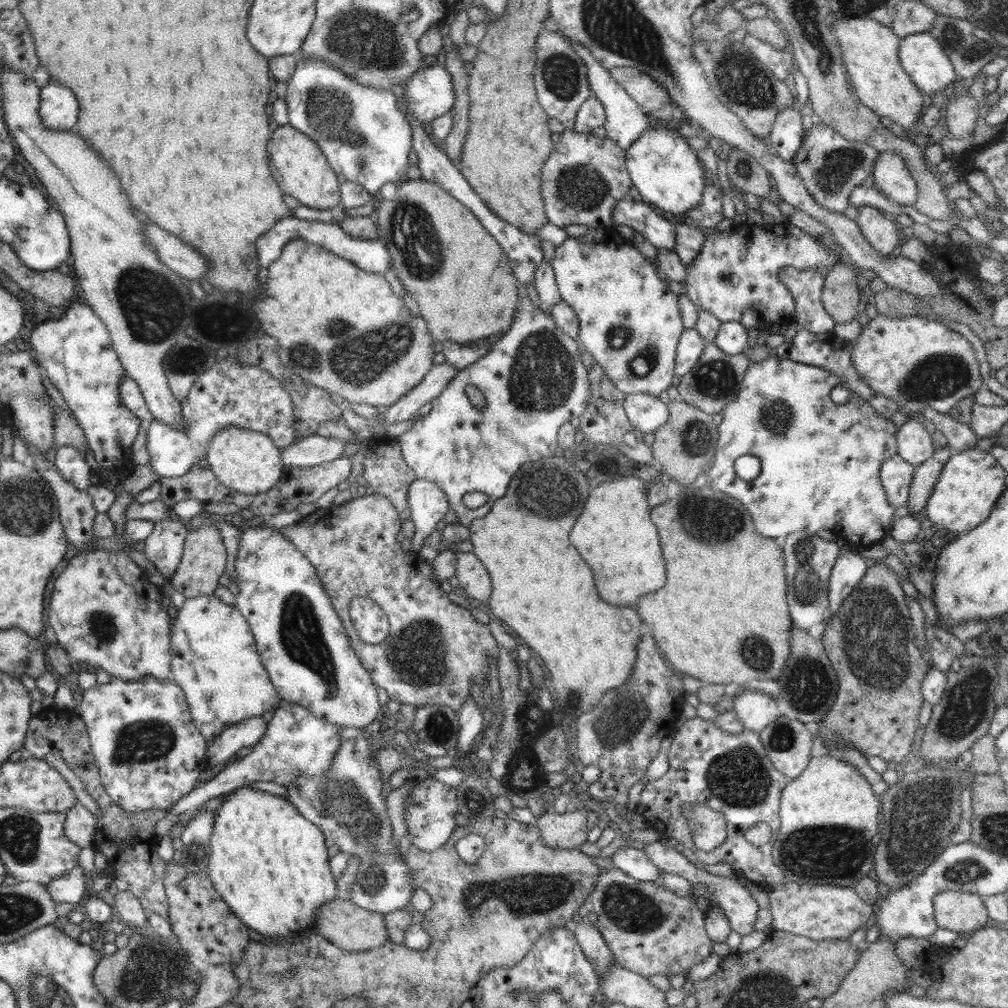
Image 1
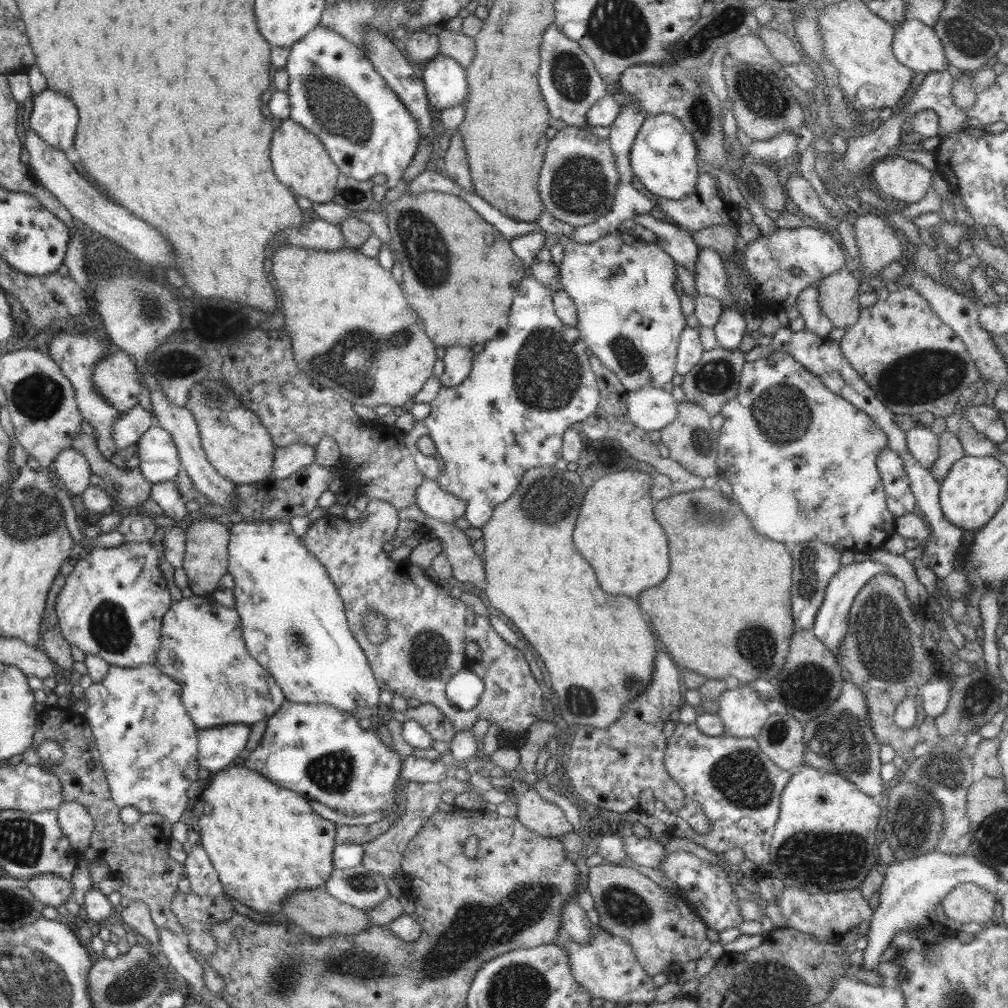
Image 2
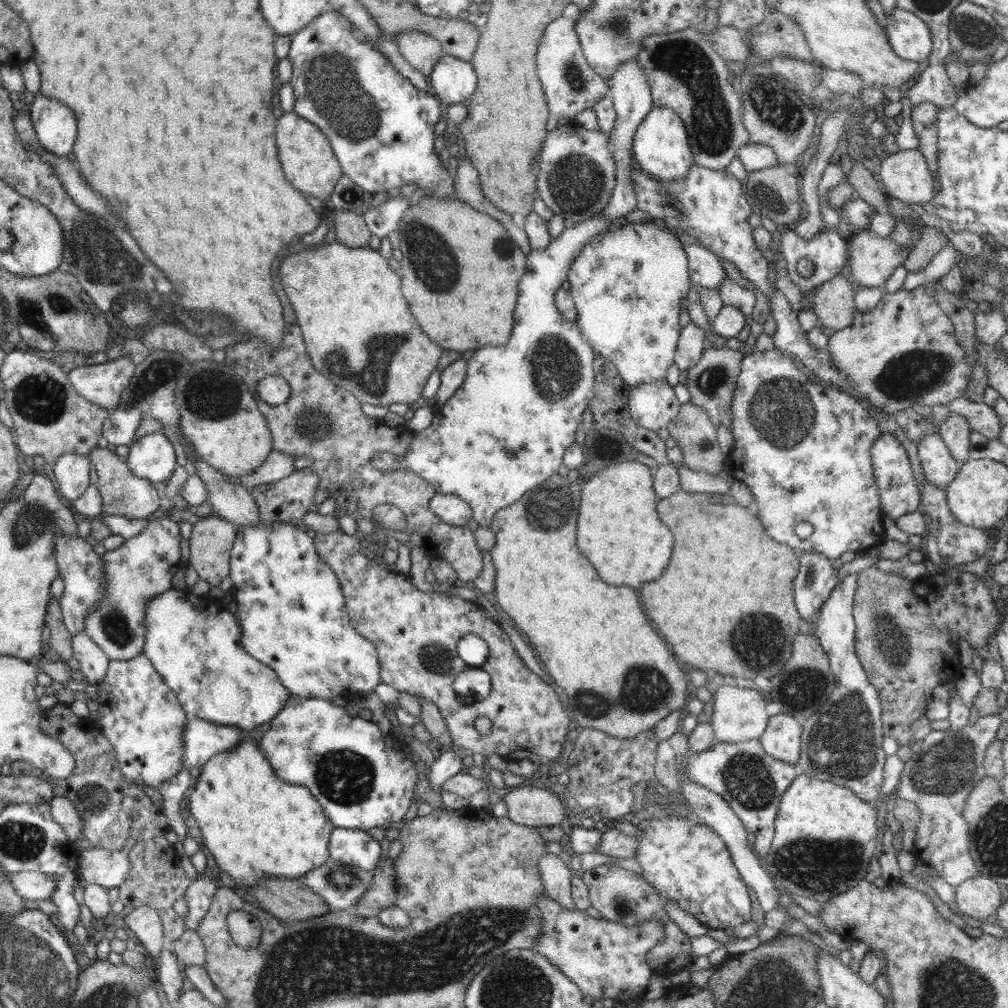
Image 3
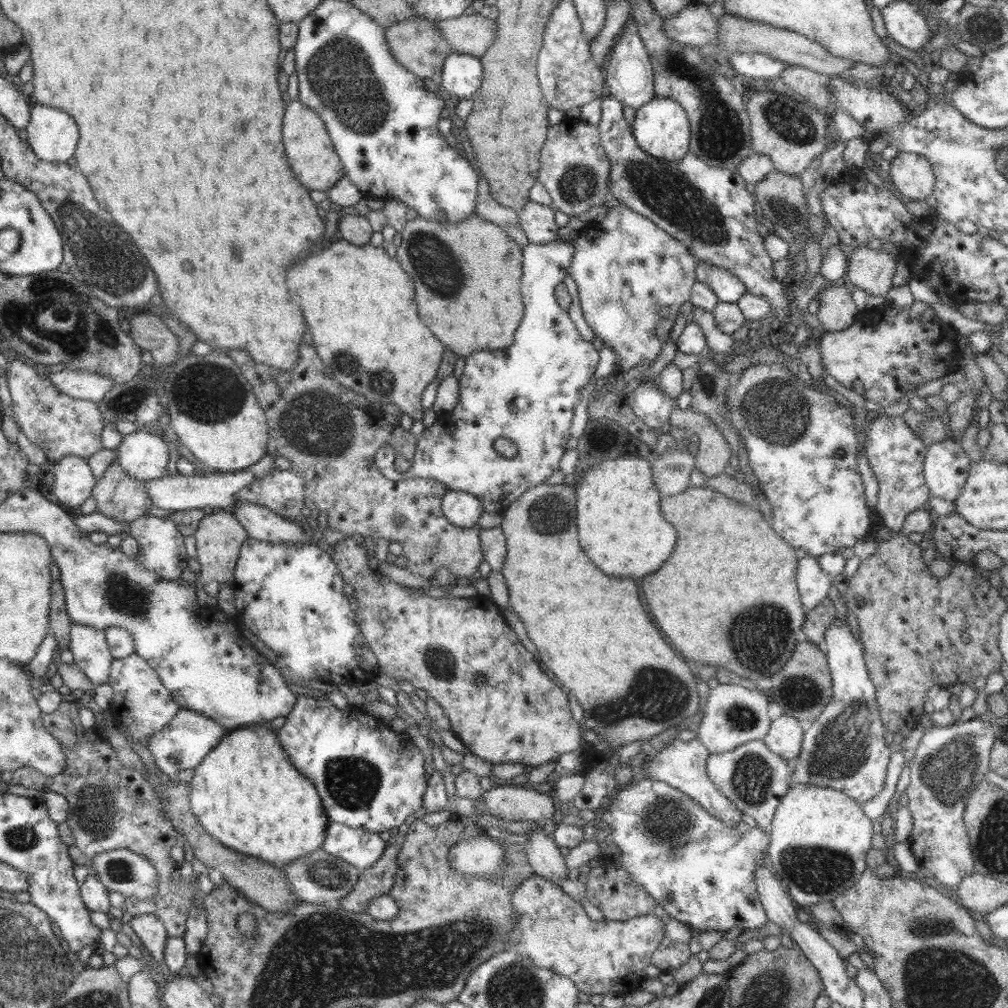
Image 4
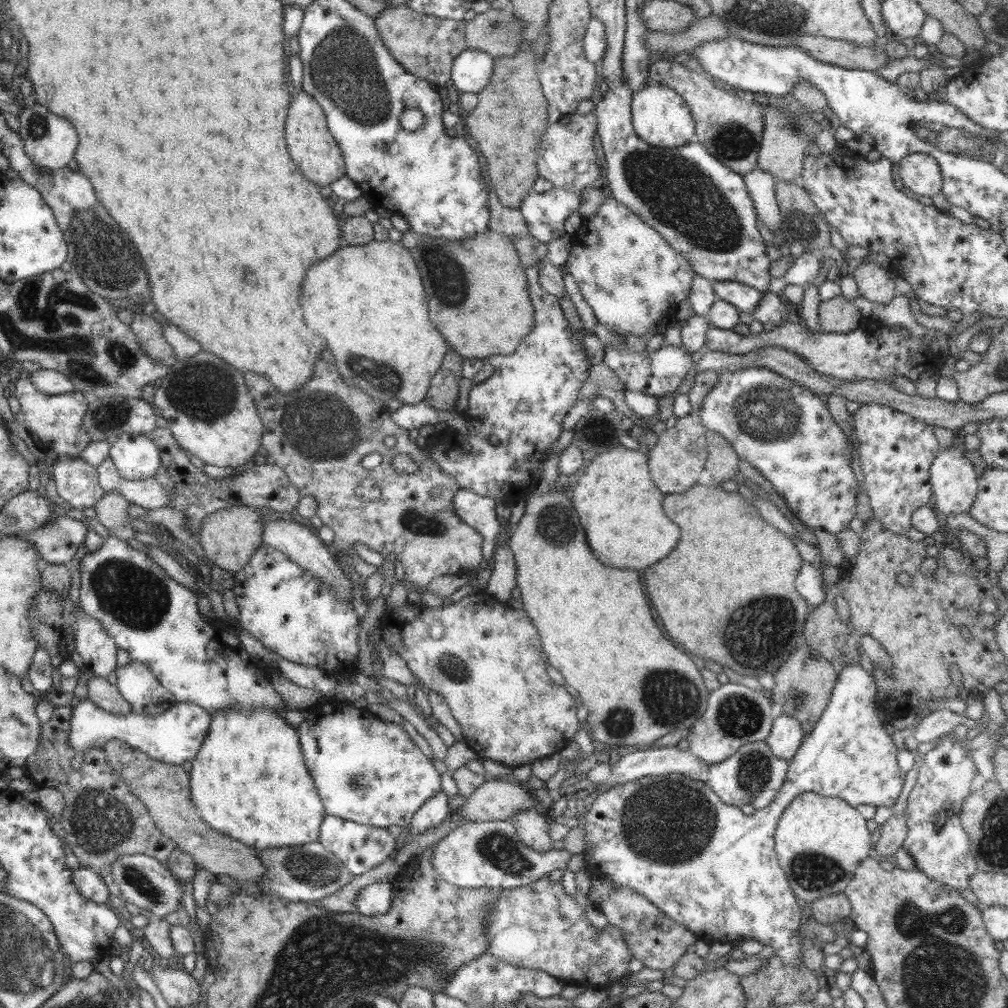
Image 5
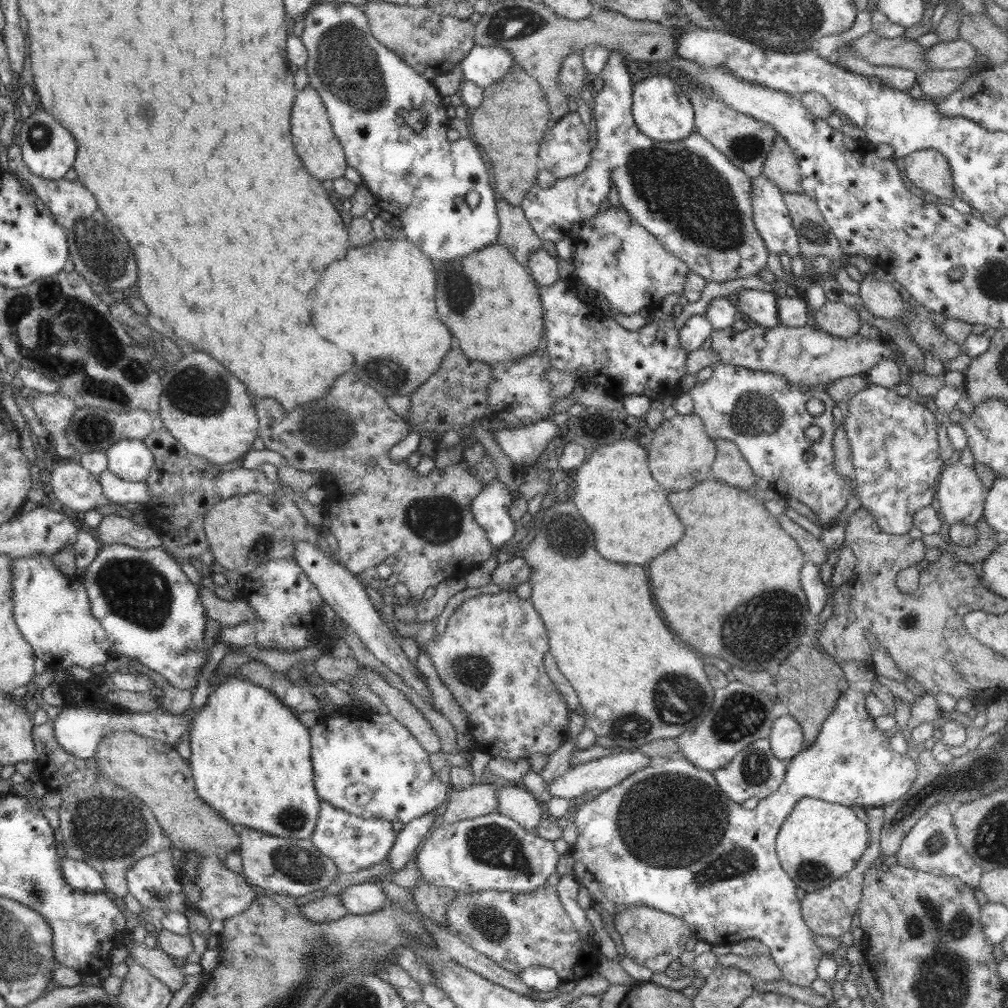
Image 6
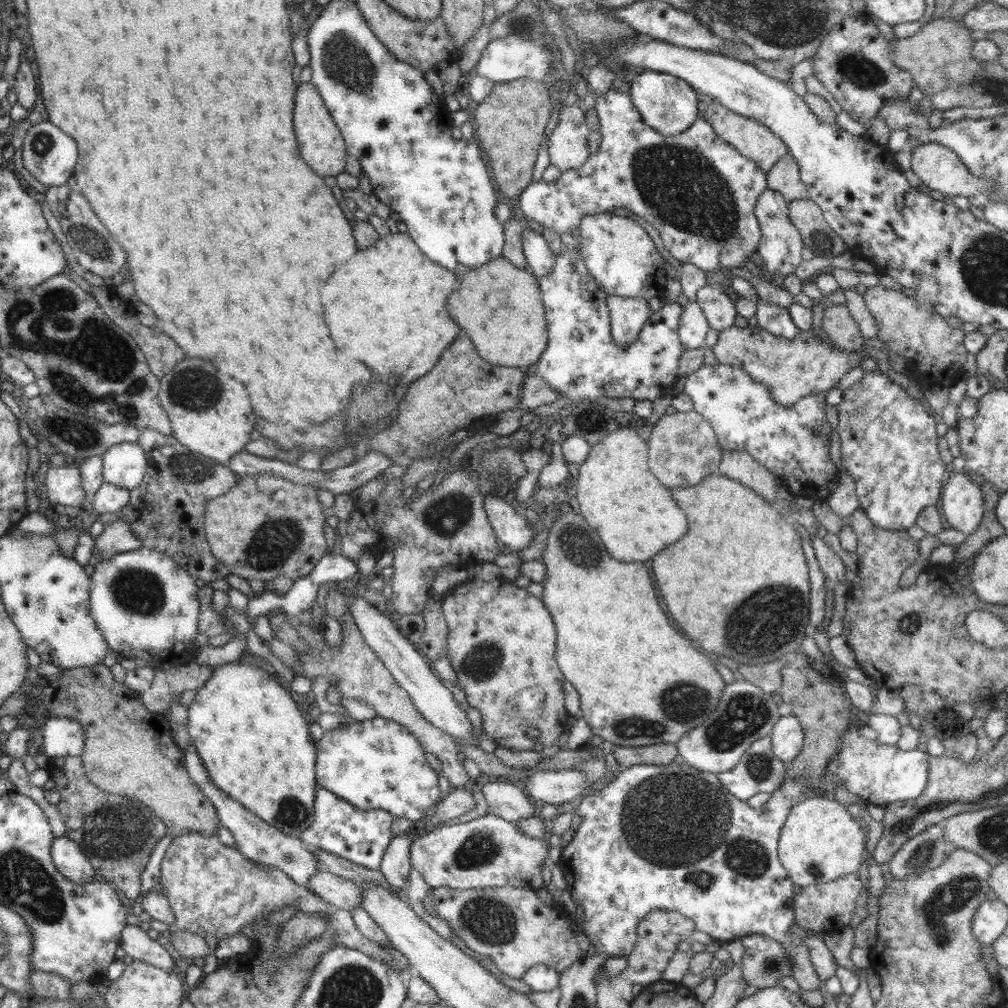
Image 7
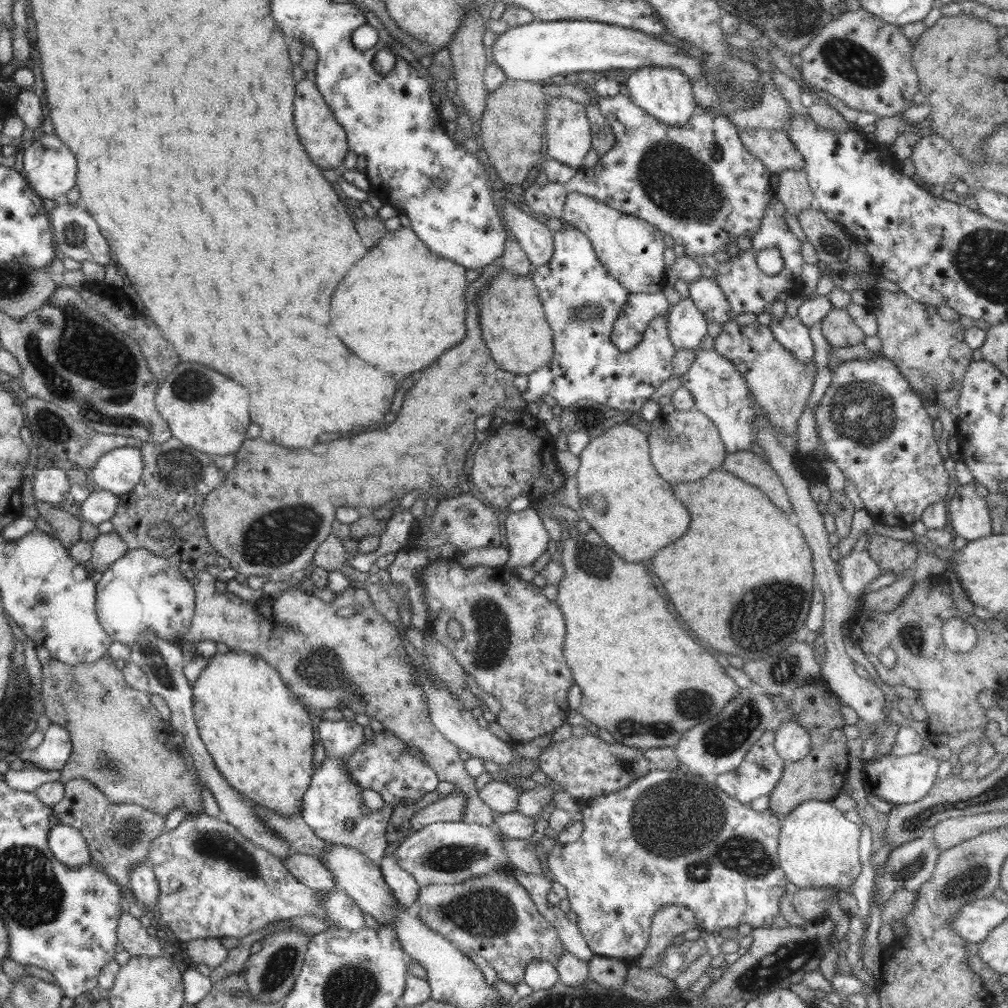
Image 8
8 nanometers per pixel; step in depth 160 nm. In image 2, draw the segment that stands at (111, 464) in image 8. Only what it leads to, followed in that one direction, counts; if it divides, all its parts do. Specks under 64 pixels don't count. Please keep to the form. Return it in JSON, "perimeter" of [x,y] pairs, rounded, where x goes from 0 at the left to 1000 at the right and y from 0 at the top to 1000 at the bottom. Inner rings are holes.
{"perimeter":[[[154,420],[137,436],[136,443],[139,448],[137,464],[151,480],[175,475],[181,462],[174,438],[168,429]]]}

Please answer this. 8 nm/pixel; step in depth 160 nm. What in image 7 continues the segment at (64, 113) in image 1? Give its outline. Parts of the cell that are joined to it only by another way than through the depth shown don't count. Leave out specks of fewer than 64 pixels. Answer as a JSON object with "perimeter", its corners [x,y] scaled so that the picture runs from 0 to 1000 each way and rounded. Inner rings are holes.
{"perimeter":[[[48,119],[32,124],[27,131],[22,147],[22,160],[26,170],[45,186],[65,183],[71,176],[77,159],[75,141]]]}

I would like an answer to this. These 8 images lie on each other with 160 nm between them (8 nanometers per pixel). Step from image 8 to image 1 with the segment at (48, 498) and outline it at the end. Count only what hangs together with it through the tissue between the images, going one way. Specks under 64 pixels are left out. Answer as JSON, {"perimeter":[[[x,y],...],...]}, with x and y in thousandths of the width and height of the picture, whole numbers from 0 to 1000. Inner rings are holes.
{"perimeter":[[[57,443],[54,458],[59,469],[76,485],[85,487],[90,481],[89,471],[93,466],[85,459],[83,451],[76,444]]]}

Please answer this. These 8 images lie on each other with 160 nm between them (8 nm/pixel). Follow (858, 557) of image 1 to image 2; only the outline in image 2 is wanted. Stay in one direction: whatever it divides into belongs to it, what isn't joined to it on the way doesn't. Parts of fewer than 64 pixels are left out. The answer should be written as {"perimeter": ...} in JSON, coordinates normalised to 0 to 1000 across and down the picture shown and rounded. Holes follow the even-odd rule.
{"perimeter":[[[865,555],[857,556],[855,558],[846,558],[839,562],[834,562],[830,568],[823,574],[821,578],[816,598],[814,599],[812,609],[810,609],[810,615],[806,629],[812,633],[813,637],[815,637],[821,645],[825,648],[825,651],[831,651],[831,645],[835,641],[835,635],[841,630],[841,611],[845,598],[852,588],[852,585],[871,568],[883,568],[882,563],[871,558],[865,557]]]}

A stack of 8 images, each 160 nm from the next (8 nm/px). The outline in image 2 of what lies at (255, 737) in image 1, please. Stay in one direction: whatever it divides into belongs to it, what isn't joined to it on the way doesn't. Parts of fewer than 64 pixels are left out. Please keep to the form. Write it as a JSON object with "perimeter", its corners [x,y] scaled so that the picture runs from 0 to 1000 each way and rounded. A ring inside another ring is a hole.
{"perimeter":[[[231,717],[195,723],[196,760],[209,767],[226,762],[236,750],[244,748],[249,720]]]}

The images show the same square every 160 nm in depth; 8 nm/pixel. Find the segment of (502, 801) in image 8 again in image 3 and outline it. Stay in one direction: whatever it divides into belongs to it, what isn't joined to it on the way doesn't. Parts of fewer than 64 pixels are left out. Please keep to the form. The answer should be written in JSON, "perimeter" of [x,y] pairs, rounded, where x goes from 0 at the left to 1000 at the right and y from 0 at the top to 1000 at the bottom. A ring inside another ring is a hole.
{"perimeter":[[[543,845],[535,853],[535,864],[542,888],[558,900],[569,903],[570,899],[566,889],[566,871],[568,868],[556,852],[556,849]]]}

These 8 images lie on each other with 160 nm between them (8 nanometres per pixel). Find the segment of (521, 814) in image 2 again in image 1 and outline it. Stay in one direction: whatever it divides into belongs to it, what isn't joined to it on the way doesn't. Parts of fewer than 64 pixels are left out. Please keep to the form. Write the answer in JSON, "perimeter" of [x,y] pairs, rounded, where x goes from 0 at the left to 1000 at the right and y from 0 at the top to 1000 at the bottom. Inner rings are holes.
{"perimeter":[[[544,804],[532,812],[537,832],[546,841],[574,842],[582,834],[582,810],[577,804],[559,808]]]}

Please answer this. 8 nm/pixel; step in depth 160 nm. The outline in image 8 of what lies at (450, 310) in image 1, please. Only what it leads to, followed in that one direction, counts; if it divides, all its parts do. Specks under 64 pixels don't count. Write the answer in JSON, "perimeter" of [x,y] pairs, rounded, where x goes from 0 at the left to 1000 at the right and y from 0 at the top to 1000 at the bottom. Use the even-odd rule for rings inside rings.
{"perimeter":[[[496,268],[496,272],[475,290],[471,301],[475,306],[478,337],[487,354],[500,368],[524,373],[549,357],[549,329],[541,314],[534,287],[526,275]]]}

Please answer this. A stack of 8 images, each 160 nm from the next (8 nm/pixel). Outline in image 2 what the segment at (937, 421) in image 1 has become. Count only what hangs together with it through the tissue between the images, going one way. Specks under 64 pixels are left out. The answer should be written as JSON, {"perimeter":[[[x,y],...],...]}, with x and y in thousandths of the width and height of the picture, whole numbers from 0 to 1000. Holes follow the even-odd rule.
{"perimeter":[[[944,413],[941,418],[942,428],[946,427],[947,432],[952,436],[954,444],[958,451],[983,452],[986,453],[989,445],[989,439],[980,437],[977,431],[970,429],[960,417]]]}

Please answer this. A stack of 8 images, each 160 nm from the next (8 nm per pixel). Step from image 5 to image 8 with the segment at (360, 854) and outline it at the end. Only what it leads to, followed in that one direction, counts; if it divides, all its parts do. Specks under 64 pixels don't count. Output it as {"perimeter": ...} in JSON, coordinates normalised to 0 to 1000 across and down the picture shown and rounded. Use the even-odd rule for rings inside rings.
{"perimeter":[[[319,713],[315,719],[315,732],[323,744],[323,753],[314,765],[311,765],[309,777],[302,787],[301,802],[298,804],[300,812],[315,831],[351,841],[376,858],[388,841],[383,834],[385,813],[397,798],[386,798],[370,805],[364,805],[358,799],[359,784],[346,768],[345,754],[359,737],[363,737],[360,720],[342,713]]]}

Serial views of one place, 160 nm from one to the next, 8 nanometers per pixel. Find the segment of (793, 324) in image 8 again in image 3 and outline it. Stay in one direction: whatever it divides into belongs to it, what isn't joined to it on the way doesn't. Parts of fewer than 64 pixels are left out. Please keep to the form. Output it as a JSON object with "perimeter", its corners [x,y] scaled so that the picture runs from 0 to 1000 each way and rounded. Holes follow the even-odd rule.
{"perimeter":[[[681,241],[679,248],[681,249],[685,279],[688,284],[694,284],[700,287],[714,287],[714,282],[722,275],[712,254],[692,241]]]}

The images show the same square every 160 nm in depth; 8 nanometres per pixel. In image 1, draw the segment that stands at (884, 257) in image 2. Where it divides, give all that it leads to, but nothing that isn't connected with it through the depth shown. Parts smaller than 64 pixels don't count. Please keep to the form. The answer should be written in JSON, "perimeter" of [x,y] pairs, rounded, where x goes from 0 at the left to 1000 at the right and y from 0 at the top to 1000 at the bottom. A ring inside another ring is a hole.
{"perimeter":[[[855,204],[851,208],[851,224],[865,246],[875,254],[883,255],[883,250],[893,241],[890,221],[882,213],[865,204]]]}

